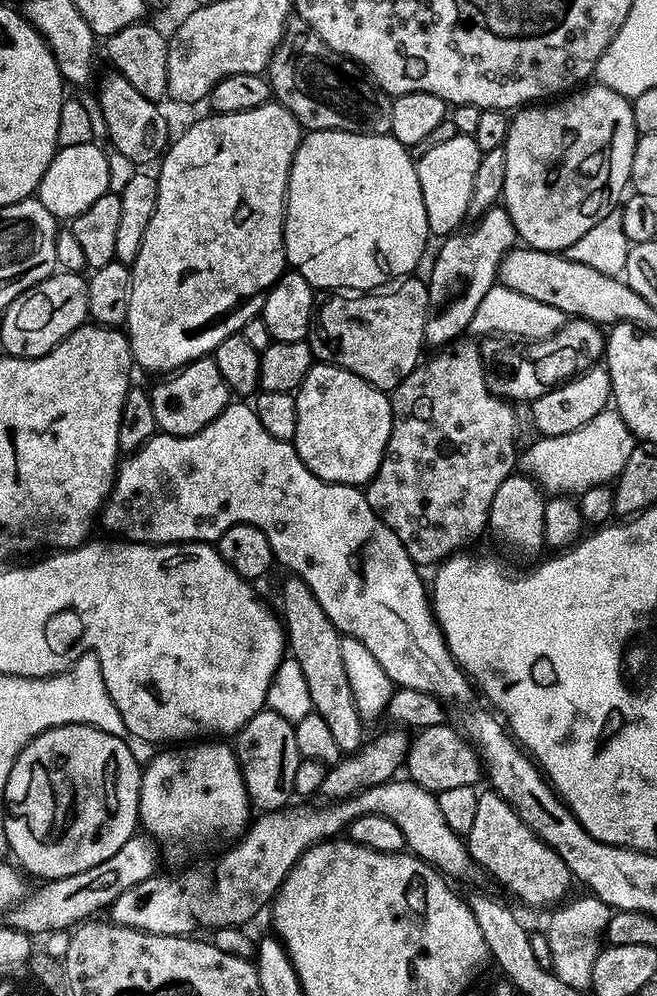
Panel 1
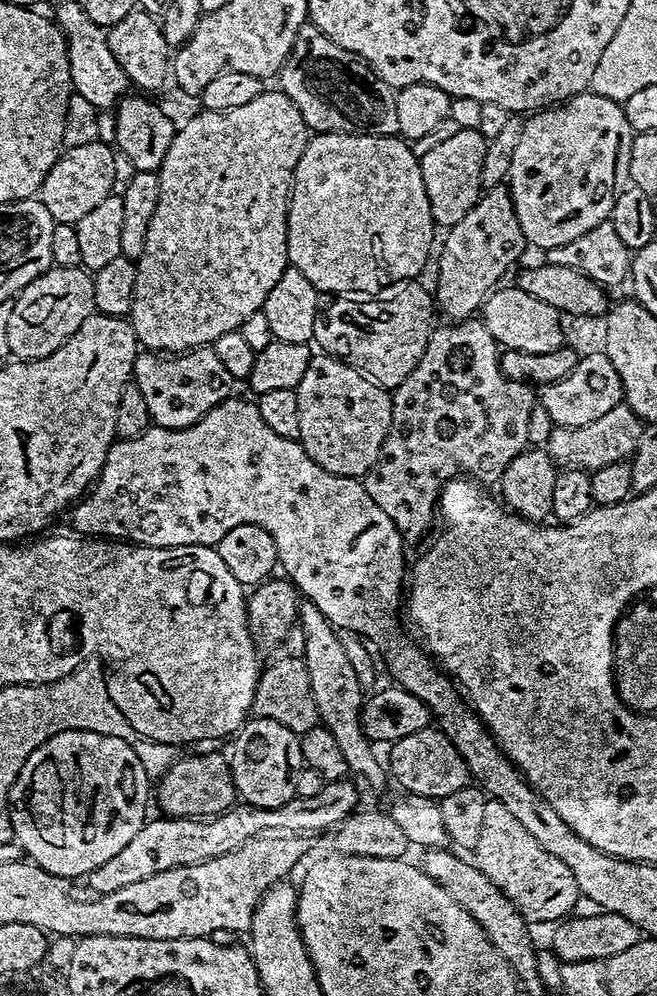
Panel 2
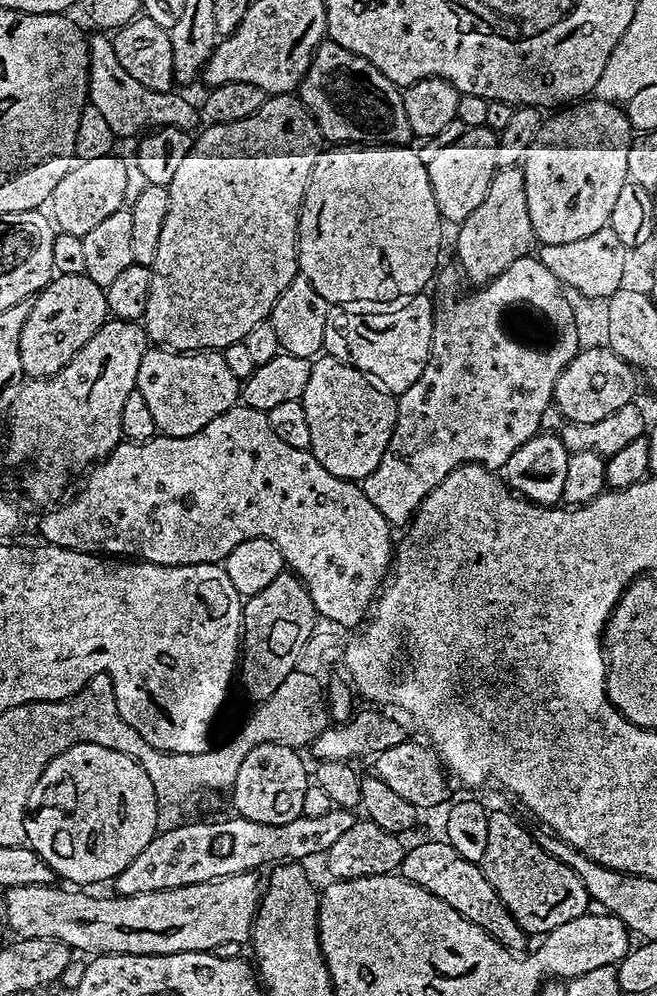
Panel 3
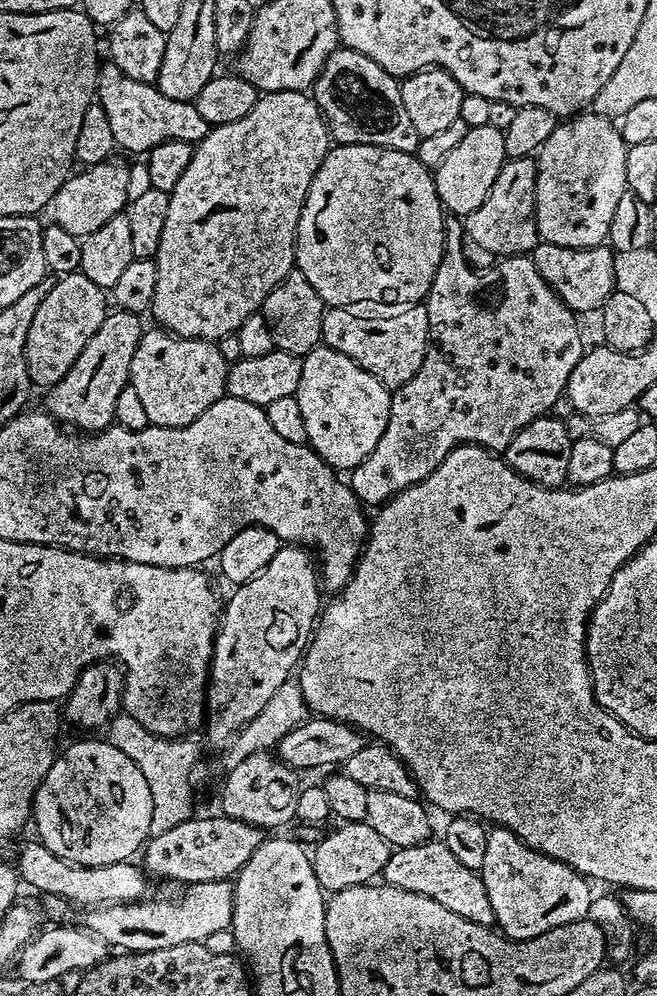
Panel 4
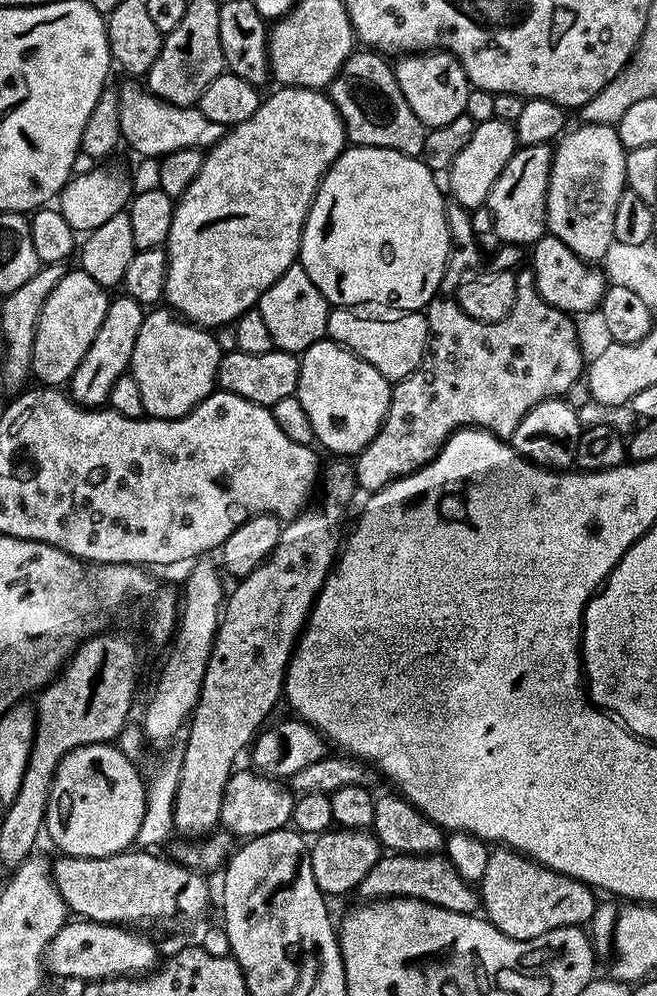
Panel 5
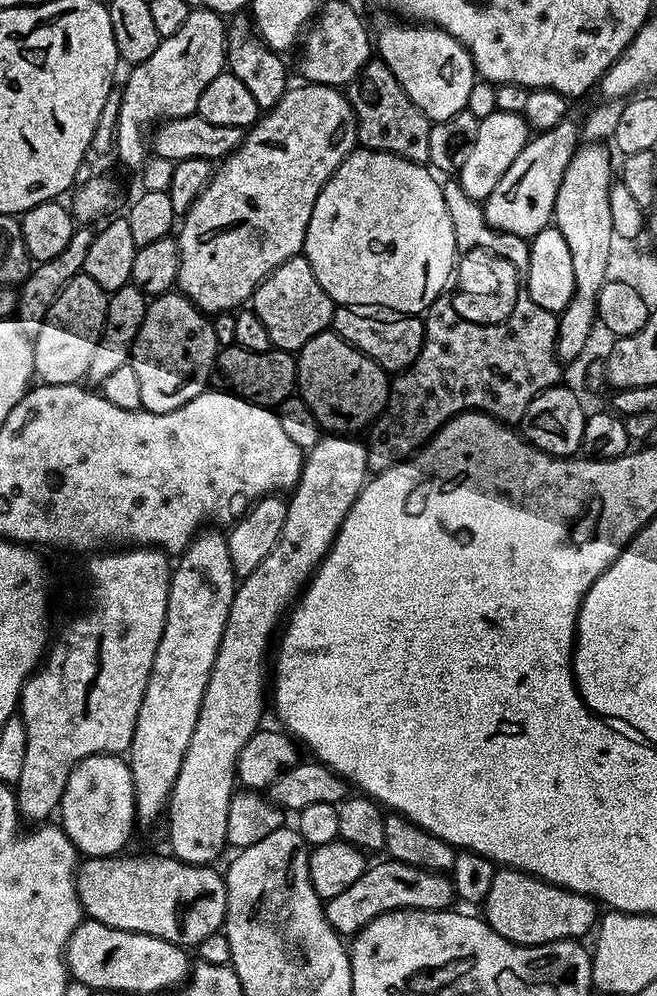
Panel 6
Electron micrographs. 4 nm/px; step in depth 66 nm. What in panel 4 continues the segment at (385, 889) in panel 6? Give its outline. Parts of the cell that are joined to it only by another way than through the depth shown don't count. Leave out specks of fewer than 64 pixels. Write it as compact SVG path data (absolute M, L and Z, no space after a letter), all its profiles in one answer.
M430 838L418 846L395 849L386 862L382 880L383 883L393 884L395 888L434 898L434 902L446 906L446 910L454 910L454 914L475 924L495 925L494 910L490 906L490 898L486 898L486 886L479 871L462 866L462 862L458 862L458 858L454 858L454 854L450 854L450 850L439 839Z

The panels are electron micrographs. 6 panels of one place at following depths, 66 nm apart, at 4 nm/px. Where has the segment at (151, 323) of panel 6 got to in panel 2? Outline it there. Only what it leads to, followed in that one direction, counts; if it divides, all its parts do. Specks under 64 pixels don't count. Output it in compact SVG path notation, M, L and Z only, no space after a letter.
M212 346L193 348L179 354L141 351L132 367L132 375L138 390L142 390L152 424L158 428L189 428L233 395L234 381L230 370L222 366Z

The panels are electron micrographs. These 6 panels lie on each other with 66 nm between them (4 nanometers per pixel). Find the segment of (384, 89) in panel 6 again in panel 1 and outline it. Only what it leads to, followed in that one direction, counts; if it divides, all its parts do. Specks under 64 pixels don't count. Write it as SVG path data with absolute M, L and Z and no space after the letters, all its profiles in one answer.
M289 19L284 37L274 50L266 69L275 103L286 106L301 129L321 132L338 130L354 134L386 136L390 133L393 97L381 90L375 80L348 56L338 54L318 38L306 21Z

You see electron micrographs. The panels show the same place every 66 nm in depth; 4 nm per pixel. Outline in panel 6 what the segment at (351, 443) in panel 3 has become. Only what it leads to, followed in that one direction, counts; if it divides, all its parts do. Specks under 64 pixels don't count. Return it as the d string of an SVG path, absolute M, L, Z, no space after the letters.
M331 330L319 332L300 349L296 378L299 396L314 410L314 418L328 434L359 433L359 428L371 425L379 417L388 402L390 380L384 369Z

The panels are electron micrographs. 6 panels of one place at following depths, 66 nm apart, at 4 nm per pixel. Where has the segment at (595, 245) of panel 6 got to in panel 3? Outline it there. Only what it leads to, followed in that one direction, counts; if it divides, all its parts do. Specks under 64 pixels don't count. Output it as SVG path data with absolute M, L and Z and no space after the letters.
M588 98L557 111L553 116L556 116L553 120L543 121L539 137L528 147L522 161L526 210L530 212L530 222L536 228L540 244L575 242L605 227L611 221L614 202L618 194L622 194L622 186L629 183L626 158L630 129L627 115L617 105Z

